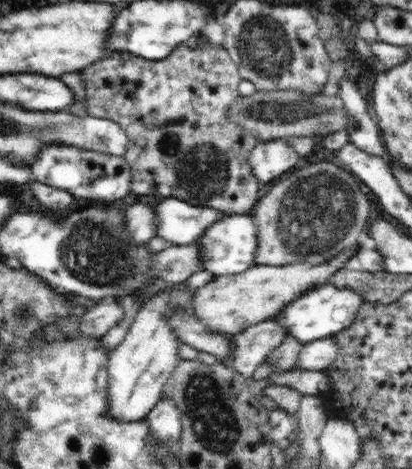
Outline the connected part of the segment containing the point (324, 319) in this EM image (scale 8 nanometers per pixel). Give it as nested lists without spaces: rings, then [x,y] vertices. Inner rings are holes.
[[[331,282],[300,295],[298,299],[292,301],[290,305],[284,306],[280,313],[272,318],[287,335],[294,337],[300,343],[307,344],[316,339],[331,337],[352,325],[358,310],[365,304],[358,290],[338,287]]]

